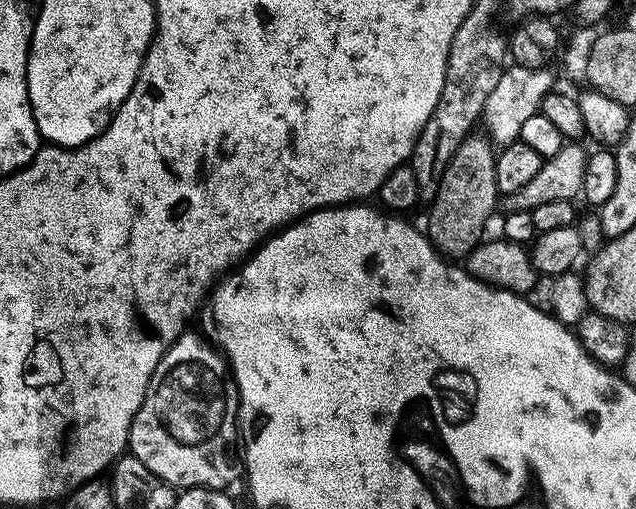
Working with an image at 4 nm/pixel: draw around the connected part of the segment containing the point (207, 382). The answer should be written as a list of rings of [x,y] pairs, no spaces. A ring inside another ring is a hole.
[[[182,334],[181,337],[169,347],[167,354],[163,354],[163,358],[159,362],[159,366],[155,366],[155,374],[149,380],[147,386],[147,394],[143,398],[143,402],[139,406],[139,410],[135,414],[135,418],[129,427],[128,451],[138,460],[143,462],[143,466],[147,466],[147,470],[151,470],[151,474],[157,480],[163,481],[164,484],[170,484],[172,488],[184,490],[186,488],[219,488],[228,489],[229,483],[236,478],[237,472],[239,476],[239,460],[233,457],[233,443],[239,440],[239,401],[237,398],[237,384],[231,375],[231,369],[227,363],[226,357],[212,343],[204,344],[197,336],[189,336],[190,334]]]

